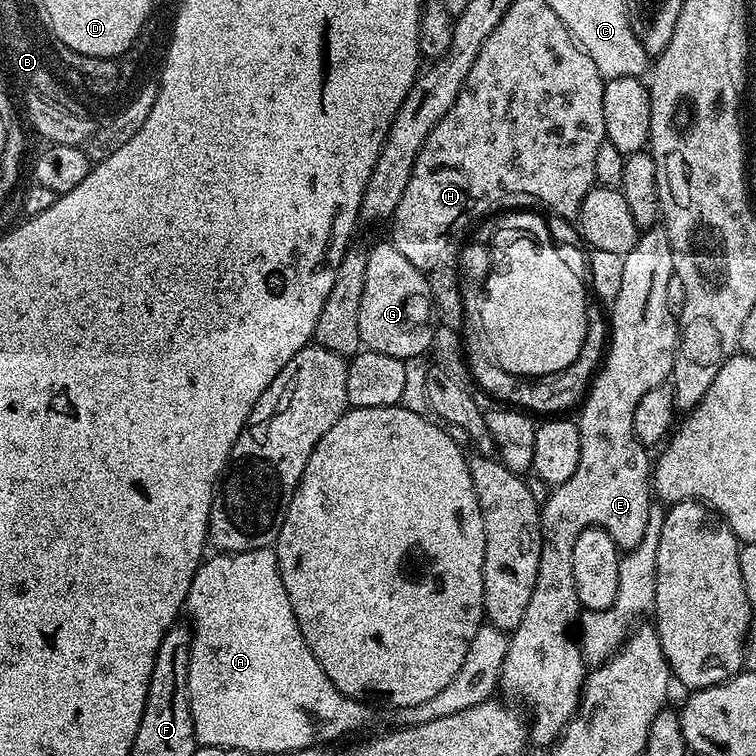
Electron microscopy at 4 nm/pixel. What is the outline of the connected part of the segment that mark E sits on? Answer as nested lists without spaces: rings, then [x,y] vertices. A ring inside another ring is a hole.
[[[657,226],[641,231],[640,240],[634,246],[634,250],[627,252],[623,258],[622,287],[618,289],[618,298],[610,305],[610,339],[606,344],[606,355],[598,371],[593,375],[592,383],[582,401],[582,407],[579,409],[579,412],[581,412],[580,416],[578,415],[578,423],[580,426],[578,470],[574,470],[574,474],[570,474],[570,478],[566,478],[566,482],[555,485],[549,491],[552,493],[549,494],[548,501],[546,499],[543,501],[540,510],[542,550],[538,558],[538,578],[534,582],[534,594],[530,594],[530,602],[526,606],[526,614],[522,614],[522,622],[519,626],[513,628],[508,636],[506,658],[502,662],[502,670],[500,671],[500,681],[498,684],[502,692],[505,692],[508,696],[517,696],[532,711],[532,720],[530,716],[530,740],[533,745],[535,743],[545,744],[545,746],[555,744],[556,739],[560,737],[561,732],[571,722],[573,714],[576,713],[576,708],[580,705],[580,697],[584,690],[584,681],[586,679],[584,653],[581,645],[578,643],[577,637],[576,640],[572,637],[572,624],[574,628],[582,612],[580,603],[578,602],[578,594],[574,590],[574,574],[572,573],[574,570],[574,542],[578,542],[578,534],[582,534],[582,530],[586,530],[587,528],[605,528],[610,534],[610,538],[614,538],[617,548],[621,550],[633,548],[634,546],[638,546],[638,542],[642,542],[642,534],[646,534],[650,510],[654,507],[654,496],[650,491],[650,473],[654,464],[650,459],[649,449],[645,448],[642,442],[638,442],[638,438],[634,434],[634,406],[638,406],[638,402],[642,402],[642,394],[646,394],[646,390],[654,390],[654,386],[665,383],[671,377],[674,358],[676,357],[678,316],[677,313],[670,311],[666,306],[666,282],[670,282],[670,278],[674,274],[674,262],[672,261],[670,246],[668,245],[668,239],[666,238],[663,227]]]

